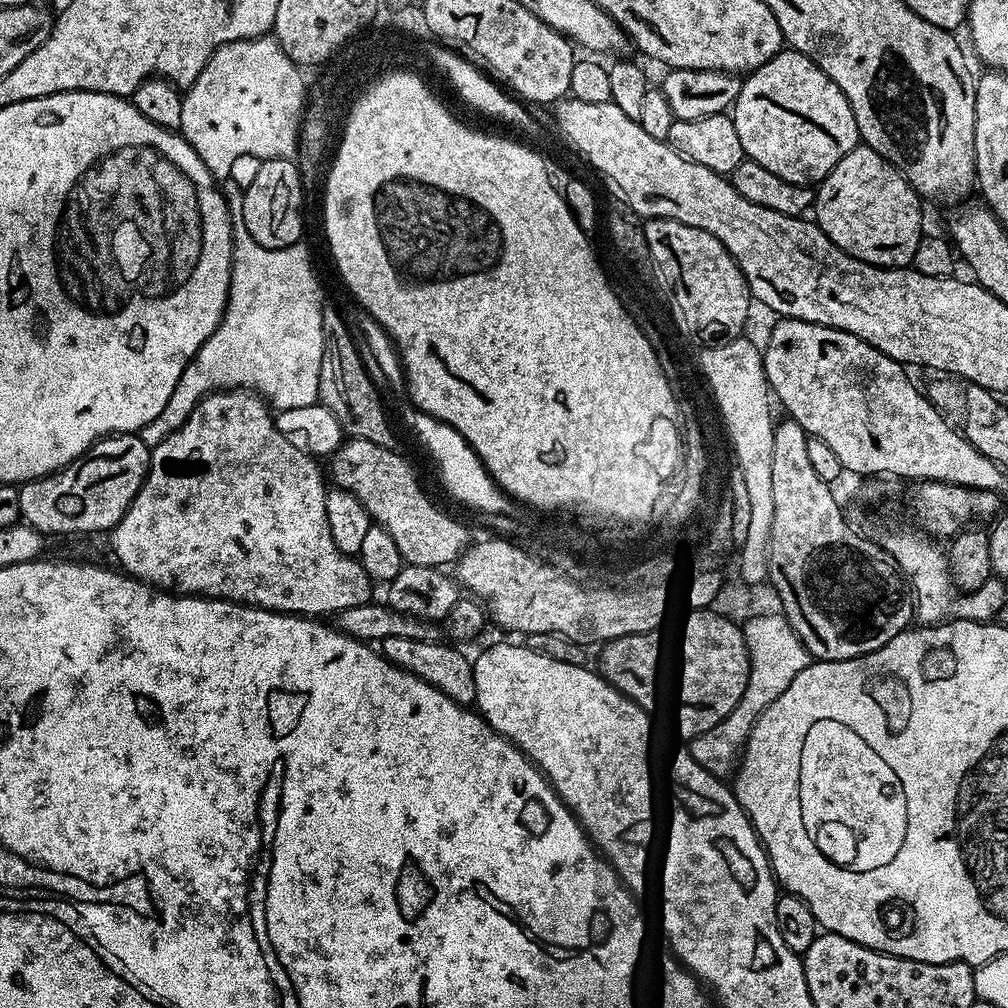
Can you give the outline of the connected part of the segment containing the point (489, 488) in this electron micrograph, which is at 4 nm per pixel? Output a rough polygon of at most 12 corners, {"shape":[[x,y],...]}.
{"shape":[[416,408],[416,432],[452,497],[469,509],[510,515],[517,503],[497,488],[456,430]]}

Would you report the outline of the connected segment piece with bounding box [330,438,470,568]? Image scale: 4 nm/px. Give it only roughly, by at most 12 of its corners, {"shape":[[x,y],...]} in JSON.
{"shape":[[345,439],[330,457],[405,564],[444,568],[469,529],[396,448]]}

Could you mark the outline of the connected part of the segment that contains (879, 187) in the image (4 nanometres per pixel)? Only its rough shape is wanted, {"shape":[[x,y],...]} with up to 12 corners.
{"shape":[[872,148],[850,150],[814,192],[843,252],[907,268],[921,197]]}

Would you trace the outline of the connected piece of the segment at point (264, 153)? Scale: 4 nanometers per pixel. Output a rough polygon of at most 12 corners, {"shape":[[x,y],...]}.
{"shape":[[272,34],[230,42],[178,131],[217,181],[292,160],[303,71]]}

